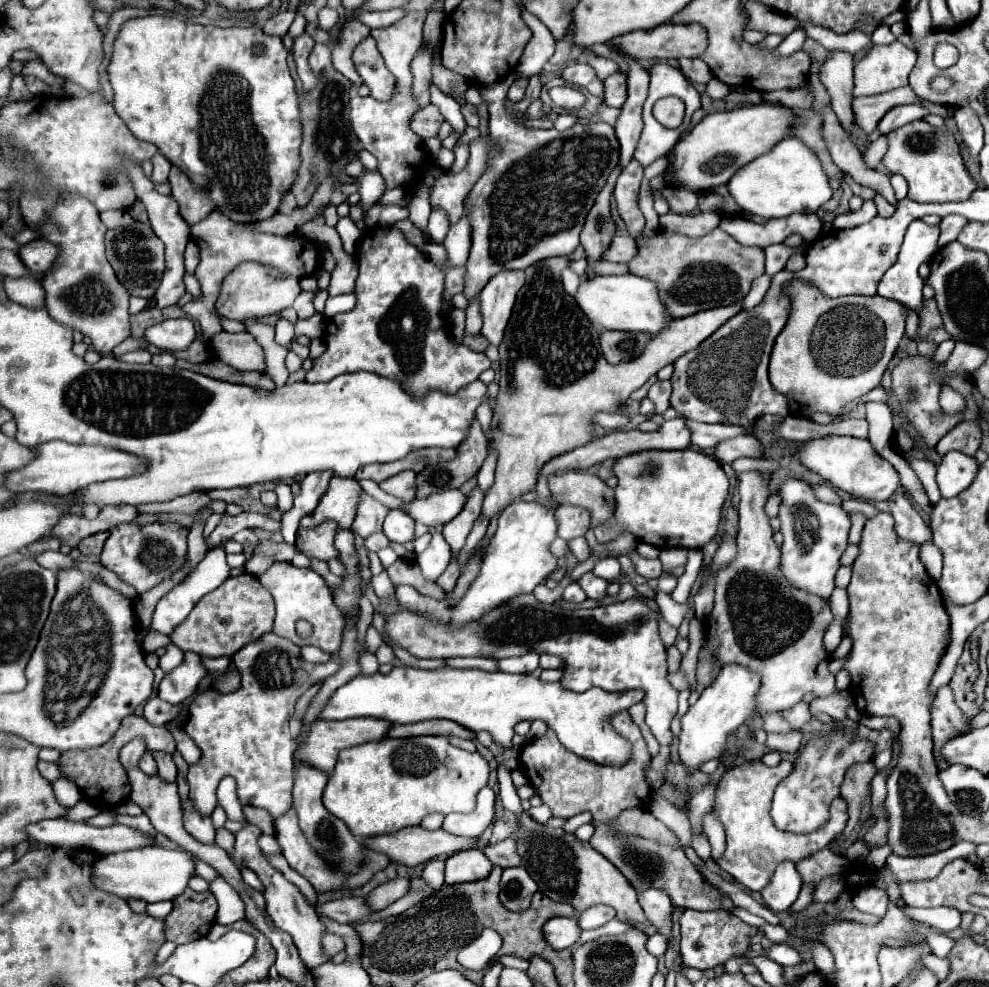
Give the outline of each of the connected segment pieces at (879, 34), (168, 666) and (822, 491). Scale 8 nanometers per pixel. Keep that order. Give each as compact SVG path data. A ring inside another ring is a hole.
M880 25L871 35L873 44L889 45L896 40L895 35L891 32L890 27Z
M169 644L165 648L165 654L159 658L159 666L163 668L163 672L177 668L181 662L183 662L183 650L179 650L175 644Z
M817 484L817 486L813 486L813 490L815 490L815 494L817 494L817 498L819 498L819 500L829 502L829 504L841 504L841 498L837 496L837 492L835 492L831 486Z

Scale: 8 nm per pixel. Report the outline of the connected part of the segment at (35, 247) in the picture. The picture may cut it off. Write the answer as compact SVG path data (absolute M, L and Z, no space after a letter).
M39 238L39 240L33 240L25 246L21 246L19 258L33 272L47 272L47 270L51 270L51 266L59 258L59 246Z

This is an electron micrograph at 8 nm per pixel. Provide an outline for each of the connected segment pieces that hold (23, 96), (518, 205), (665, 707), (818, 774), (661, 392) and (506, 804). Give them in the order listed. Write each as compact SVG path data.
M17 74L15 78L13 78L13 84L11 84L11 92L9 92L15 100L27 100L27 98L31 98L31 92L27 90L27 86L25 86L25 80L23 80L23 76L21 74Z
M509 74L501 82L491 86L481 86L481 96L489 104L489 136L501 148L501 154L495 156L485 174L477 180L473 190L467 196L469 220L473 226L473 244L467 260L465 290L467 298L473 298L483 286L501 270L525 270L543 258L569 256L579 246L579 232L583 228L585 216L591 210L595 196L605 186L609 172L619 162L619 144L615 130L603 122L593 124L575 124L565 132L555 128L551 130L533 130L517 124L513 116L505 110L507 90L513 84L515 74Z
M521 594L461 630L439 626L431 618L411 614L401 606L395 618L397 630L411 630L411 654L415 658L483 656L501 660L525 652L555 654L565 662L561 684L567 690L585 692L593 686L608 692L643 690L645 722L661 746L671 746L669 724L677 714L677 690L667 682L667 648L657 632L657 614L643 600L625 600L593 610L563 610L537 602L533 594Z
M837 726L833 732L809 740L795 760L793 772L783 778L775 788L775 798L771 806L773 824L783 832L813 832L821 828L829 818L831 802L841 796L841 784L851 766L871 762L875 754L875 744L871 740L859 738L853 728Z
M655 382L647 394L647 398L655 404L655 414L663 414L669 408L669 396L671 396L671 382Z
M499 764L497 766L497 776L499 776L499 798L503 802L503 808L513 812L515 816L519 816L523 812L523 808L521 808L521 800L515 792L515 786L511 782L511 770L507 766Z

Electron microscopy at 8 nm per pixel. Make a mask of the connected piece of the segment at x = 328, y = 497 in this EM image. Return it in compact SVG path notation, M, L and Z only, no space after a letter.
M333 476L329 482L329 490L321 498L319 506L301 520L301 528L315 528L323 520L333 520L337 522L337 528L347 530L355 518L359 492L361 486L353 478Z

